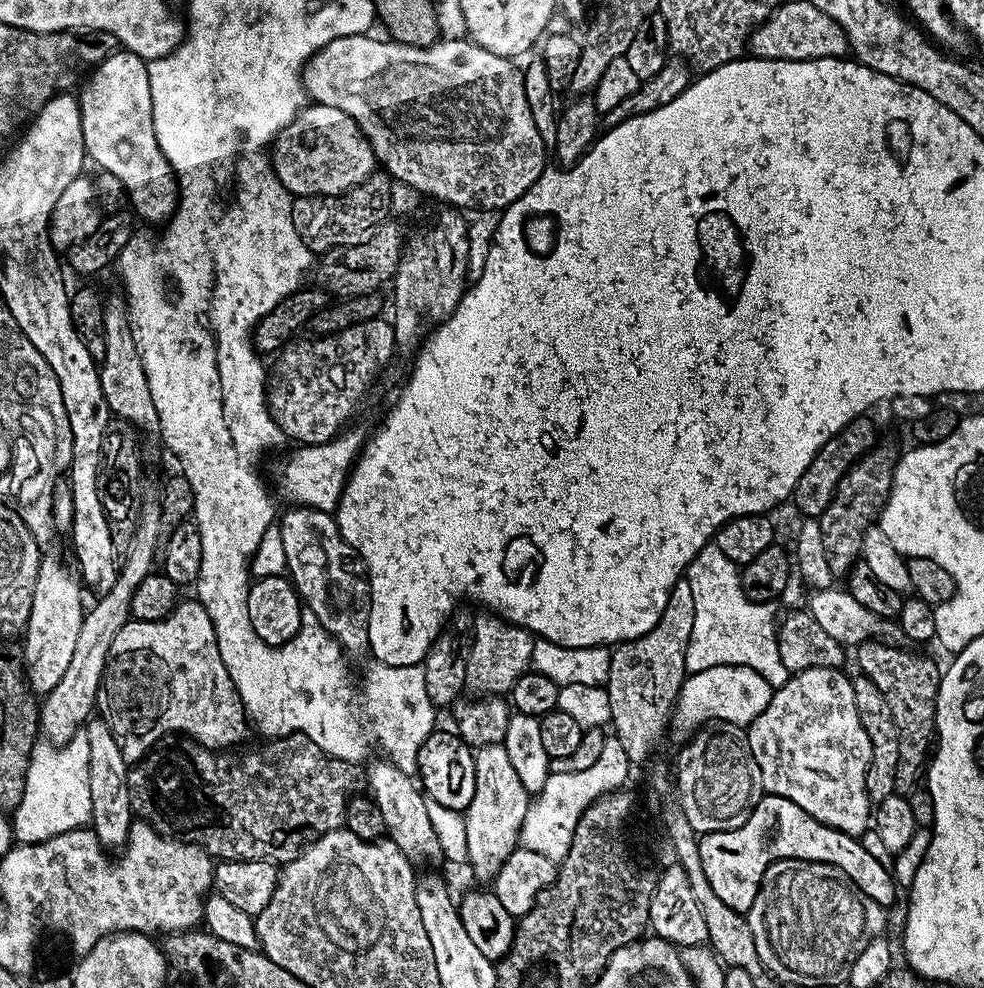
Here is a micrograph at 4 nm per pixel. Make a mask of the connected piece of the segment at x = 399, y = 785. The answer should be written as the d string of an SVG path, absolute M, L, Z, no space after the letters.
M387 758L379 759L374 761L369 768L366 768L366 784L367 787L368 784L372 787L370 795L376 801L378 810L382 810L382 818L386 818L387 835L400 847L402 854L413 862L432 860L435 856L439 857L441 855L440 843L434 832L434 826L430 822L430 814L426 810L426 797L418 787L417 781L405 774L398 766L394 766L391 760Z

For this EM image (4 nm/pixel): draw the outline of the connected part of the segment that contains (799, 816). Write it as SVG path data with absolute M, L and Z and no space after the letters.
M761 795L746 822L734 830L706 832L699 837L702 870L710 890L735 912L747 913L754 902L764 877L764 871L775 860L809 860L840 868L860 891L861 897L879 906L889 906L896 900L898 885L887 863L883 864L857 837L842 834L806 814L802 806L794 806L790 798Z

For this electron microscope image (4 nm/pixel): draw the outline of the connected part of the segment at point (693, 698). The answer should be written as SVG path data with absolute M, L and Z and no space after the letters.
M723 664L685 675L670 717L671 731L688 738L709 722L747 726L762 714L762 710L766 710L773 691L766 678L762 678L758 670L750 670L750 666Z

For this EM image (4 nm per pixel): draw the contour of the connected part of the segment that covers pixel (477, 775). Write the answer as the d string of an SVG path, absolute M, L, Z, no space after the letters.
M503 743L487 744L474 752L474 798L470 798L468 811L463 813L466 826L466 857L467 867L472 867L472 872L480 880L495 881L496 875L502 870L506 858L518 847L520 827L526 818L526 810L530 803L530 794L518 779L518 770L510 763L510 754L506 754Z

